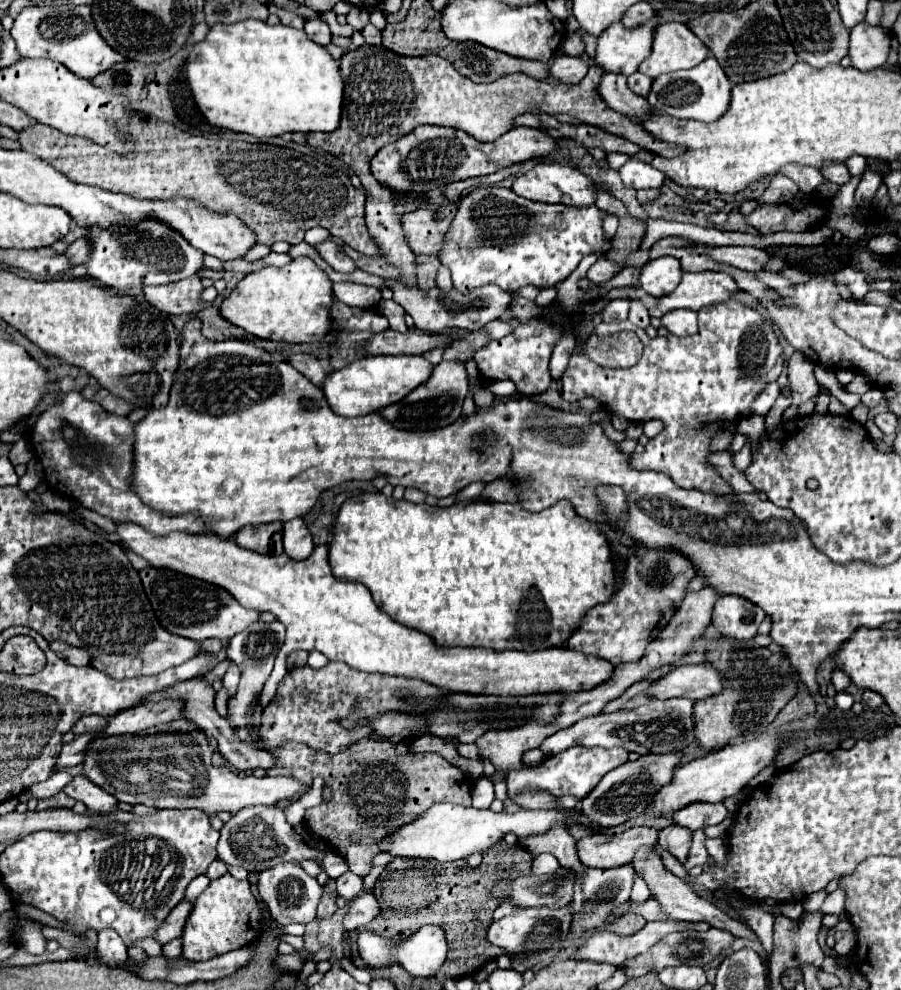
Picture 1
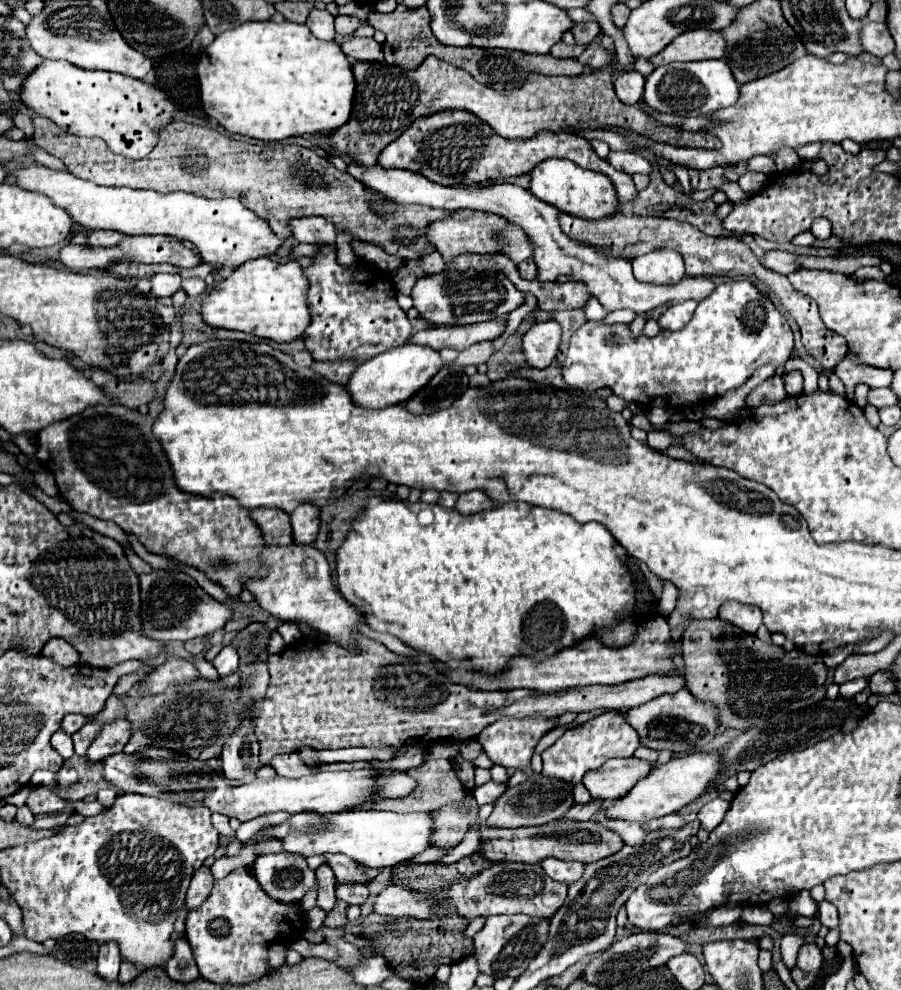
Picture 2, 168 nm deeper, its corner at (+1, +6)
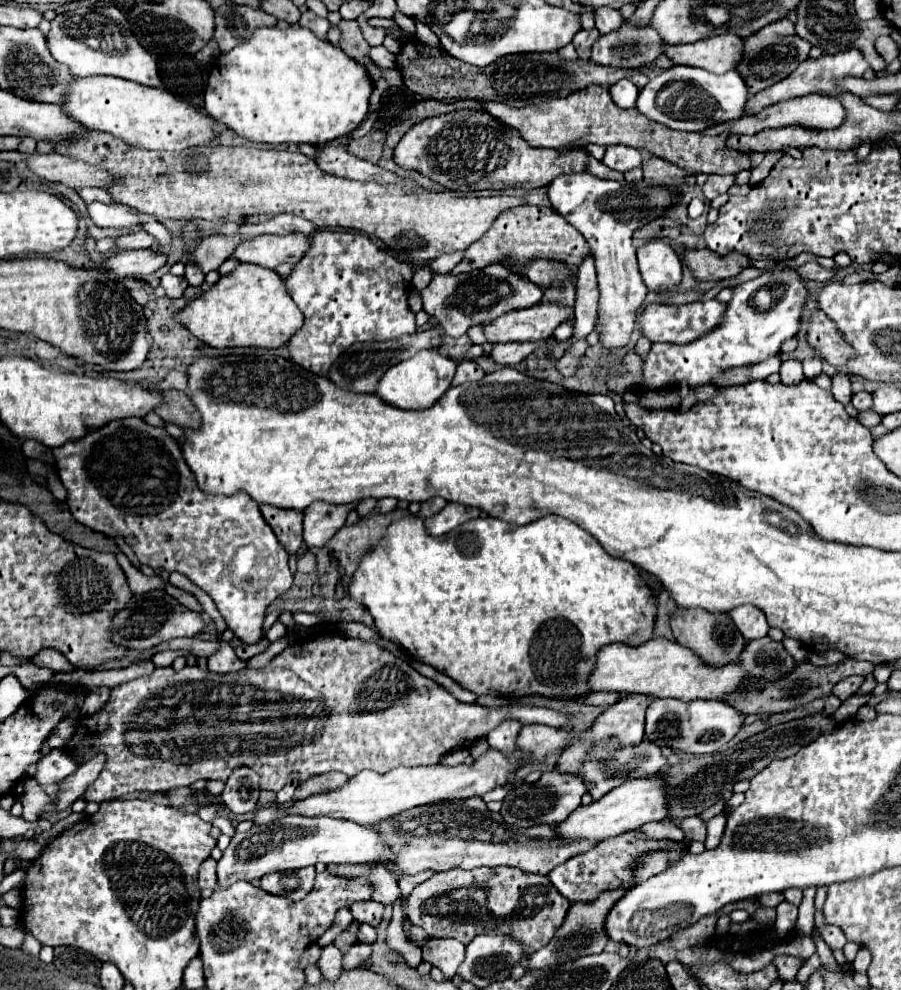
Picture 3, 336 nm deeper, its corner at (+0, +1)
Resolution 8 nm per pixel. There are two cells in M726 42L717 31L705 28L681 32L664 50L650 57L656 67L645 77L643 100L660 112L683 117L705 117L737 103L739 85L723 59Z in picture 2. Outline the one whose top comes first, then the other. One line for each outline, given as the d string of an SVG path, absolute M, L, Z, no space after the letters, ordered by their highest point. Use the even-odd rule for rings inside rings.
M705 28L681 32L664 50L650 57L655 67L671 62L723 59L726 42L717 31Z
M708 59L691 62L671 62L658 66L645 77L643 100L660 112L683 117L705 117L720 108L737 103L739 85L724 59Z

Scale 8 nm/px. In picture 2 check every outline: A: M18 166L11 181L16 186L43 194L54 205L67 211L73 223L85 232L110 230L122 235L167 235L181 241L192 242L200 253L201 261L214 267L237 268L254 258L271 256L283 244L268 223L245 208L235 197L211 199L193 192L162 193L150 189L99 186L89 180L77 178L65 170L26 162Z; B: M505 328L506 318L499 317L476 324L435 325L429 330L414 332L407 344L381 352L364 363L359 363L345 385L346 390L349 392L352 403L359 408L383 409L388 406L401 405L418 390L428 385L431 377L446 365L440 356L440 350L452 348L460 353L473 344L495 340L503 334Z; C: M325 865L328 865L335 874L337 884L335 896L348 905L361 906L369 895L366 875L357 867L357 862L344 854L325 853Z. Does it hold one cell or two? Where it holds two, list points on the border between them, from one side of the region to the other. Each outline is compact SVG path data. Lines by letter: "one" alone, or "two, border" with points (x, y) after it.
A: one
B: two, border (407, 343), (425, 345), (438, 351)
C: two, border (337, 883), (360, 882), (366, 884)

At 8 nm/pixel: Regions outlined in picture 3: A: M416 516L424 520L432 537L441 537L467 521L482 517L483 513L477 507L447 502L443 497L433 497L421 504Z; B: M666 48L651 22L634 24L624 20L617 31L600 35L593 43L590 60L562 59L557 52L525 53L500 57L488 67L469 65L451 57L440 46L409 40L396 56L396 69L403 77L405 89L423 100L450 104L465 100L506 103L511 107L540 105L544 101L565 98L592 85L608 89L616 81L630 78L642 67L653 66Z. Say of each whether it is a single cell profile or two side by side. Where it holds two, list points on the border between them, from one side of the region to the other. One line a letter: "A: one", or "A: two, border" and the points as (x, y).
A: two, border (447, 502), (439, 512), (435, 512), (423, 519)
B: two, border (590, 60), (608, 66), (629, 67), (634, 71)

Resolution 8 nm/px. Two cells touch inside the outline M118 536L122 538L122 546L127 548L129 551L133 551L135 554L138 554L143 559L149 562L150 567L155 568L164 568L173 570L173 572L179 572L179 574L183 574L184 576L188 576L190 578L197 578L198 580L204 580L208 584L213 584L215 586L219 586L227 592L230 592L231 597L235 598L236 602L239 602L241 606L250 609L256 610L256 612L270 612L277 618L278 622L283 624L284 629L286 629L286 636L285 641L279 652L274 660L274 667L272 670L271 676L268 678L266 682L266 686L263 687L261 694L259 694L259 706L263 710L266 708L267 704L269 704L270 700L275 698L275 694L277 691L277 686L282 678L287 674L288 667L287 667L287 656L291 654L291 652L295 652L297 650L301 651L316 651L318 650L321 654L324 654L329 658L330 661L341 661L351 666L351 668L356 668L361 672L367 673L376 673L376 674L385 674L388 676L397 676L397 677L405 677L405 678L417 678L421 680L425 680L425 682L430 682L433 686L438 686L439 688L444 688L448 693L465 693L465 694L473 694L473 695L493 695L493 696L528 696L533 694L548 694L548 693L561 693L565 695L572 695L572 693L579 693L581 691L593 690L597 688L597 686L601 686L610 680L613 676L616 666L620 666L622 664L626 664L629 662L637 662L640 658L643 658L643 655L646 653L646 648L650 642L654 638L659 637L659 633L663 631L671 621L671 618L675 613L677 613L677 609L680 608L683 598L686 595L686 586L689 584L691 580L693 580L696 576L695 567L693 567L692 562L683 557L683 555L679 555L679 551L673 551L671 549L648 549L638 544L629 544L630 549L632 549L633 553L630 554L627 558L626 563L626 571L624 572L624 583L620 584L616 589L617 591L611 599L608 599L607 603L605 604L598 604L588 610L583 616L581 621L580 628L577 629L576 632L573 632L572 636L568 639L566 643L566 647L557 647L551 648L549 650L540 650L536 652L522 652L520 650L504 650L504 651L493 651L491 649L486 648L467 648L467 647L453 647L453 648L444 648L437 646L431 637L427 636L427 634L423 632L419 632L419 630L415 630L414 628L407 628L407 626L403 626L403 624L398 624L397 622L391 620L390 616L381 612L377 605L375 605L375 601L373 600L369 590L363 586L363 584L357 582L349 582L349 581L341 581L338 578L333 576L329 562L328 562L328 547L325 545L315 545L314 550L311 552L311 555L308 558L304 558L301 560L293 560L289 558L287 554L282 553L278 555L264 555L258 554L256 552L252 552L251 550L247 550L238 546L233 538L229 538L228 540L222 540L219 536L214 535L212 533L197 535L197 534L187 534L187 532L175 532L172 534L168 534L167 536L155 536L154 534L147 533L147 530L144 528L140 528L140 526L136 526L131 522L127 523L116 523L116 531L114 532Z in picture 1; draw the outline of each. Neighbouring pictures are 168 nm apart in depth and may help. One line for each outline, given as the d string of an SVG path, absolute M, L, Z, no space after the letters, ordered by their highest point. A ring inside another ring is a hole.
M131 522L127 523L116 523L116 531L114 532L118 536L122 538L122 546L127 548L129 551L133 551L135 554L138 554L143 559L149 562L150 567L155 568L164 568L173 570L173 572L179 572L179 574L183 574L184 576L188 576L190 578L197 578L198 580L204 580L208 584L213 584L215 586L219 586L227 592L230 592L231 597L235 598L236 602L239 602L241 606L250 609L256 610L256 612L270 612L277 618L278 622L283 624L284 629L286 629L285 641L274 660L274 667L272 670L271 676L268 678L266 682L266 686L263 687L261 694L259 694L259 706L263 710L266 708L267 704L269 704L270 700L275 698L275 694L277 691L277 686L282 678L287 674L287 656L291 654L291 652L295 652L297 650L301 651L316 651L318 650L321 654L324 654L329 658L330 661L341 661L351 666L351 668L356 668L361 672L367 673L376 673L376 674L385 674L388 676L397 676L397 677L405 677L405 678L417 678L421 680L425 680L425 682L430 682L433 686L438 686L439 688L444 688L448 693L465 693L465 694L473 694L473 695L493 695L493 696L528 696L533 694L548 694L548 693L561 693L565 695L572 695L572 693L579 693L581 691L593 690L597 688L597 686L601 686L610 680L613 676L616 666L611 664L611 662L607 662L607 660L603 660L603 658L599 658L599 656L592 656L591 654L584 654L582 652L577 652L576 650L567 649L566 647L557 647L551 648L549 650L540 650L536 652L522 652L520 650L504 650L504 651L493 651L491 649L486 648L467 648L467 647L453 647L453 648L444 648L437 646L431 637L427 636L427 634L423 632L419 632L419 630L415 630L414 628L407 628L407 626L403 626L403 624L398 624L397 622L391 620L390 616L381 612L377 605L375 605L375 601L373 600L369 590L363 586L363 584L357 582L349 582L349 581L341 581L338 578L333 576L329 562L328 562L328 547L325 545L315 545L314 550L311 552L311 555L308 558L304 558L301 560L293 560L289 558L287 554L282 553L278 555L264 555L258 554L256 552L252 552L251 550L247 550L238 546L233 538L229 538L228 540L222 540L219 536L214 535L212 533L197 535L197 534L187 534L187 532L175 532L172 534L168 534L167 536L155 536L154 534L147 533L147 530L144 528L140 528L140 526L136 526Z
M629 544L629 547L632 549L633 553L627 558L627 569L624 572L624 583L616 588L617 591L613 594L611 599L608 599L607 603L598 604L586 612L581 621L580 628L577 629L576 632L573 632L572 636L570 636L566 643L567 649L576 650L577 652L582 652L584 654L591 654L592 656L599 656L599 658L611 662L614 666L620 666L629 662L637 662L640 658L643 658L648 644L650 644L654 638L659 637L659 633L667 627L673 615L677 613L677 609L680 608L683 598L685 598L687 584L689 584L689 582L696 576L695 567L693 567L692 562L683 557L683 555L679 555L679 551L673 551L671 549L648 549L638 544Z

